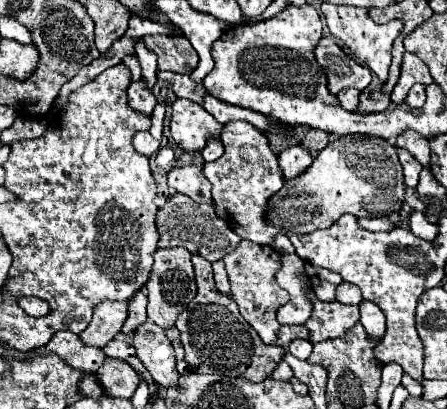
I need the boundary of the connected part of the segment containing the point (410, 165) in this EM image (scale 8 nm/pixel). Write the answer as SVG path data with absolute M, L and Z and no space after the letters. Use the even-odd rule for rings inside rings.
M396 146L396 152L398 152L398 160L400 160L402 168L404 168L404 182L406 182L406 186L416 188L416 184L418 184L418 174L420 174L422 166L420 166L420 164L412 158L412 154L408 154L404 148Z

